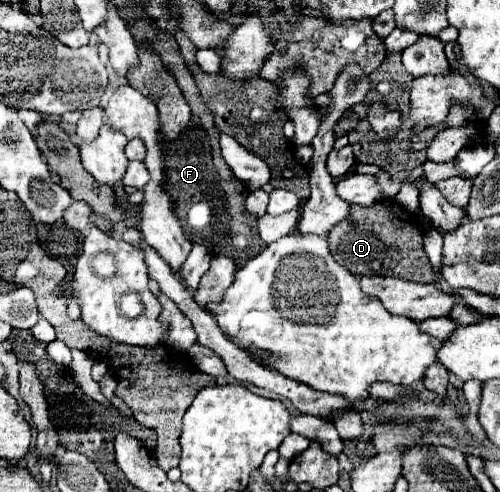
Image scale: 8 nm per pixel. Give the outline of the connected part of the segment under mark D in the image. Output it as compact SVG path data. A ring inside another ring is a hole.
M381 199L371 207L353 205L349 217L339 221L327 233L327 241L333 259L353 275L377 273L415 283L433 283L435 271L423 249L423 231L419 233L417 219L413 215L405 215L399 205L389 209L389 199Z

